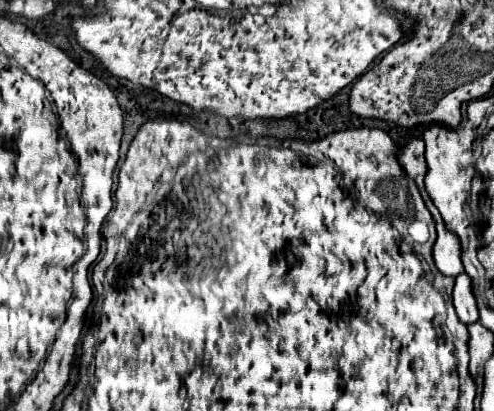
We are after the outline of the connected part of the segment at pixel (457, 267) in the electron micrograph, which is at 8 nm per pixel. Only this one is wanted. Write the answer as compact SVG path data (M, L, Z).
M431 213L435 219L435 229L437 229L437 241L433 245L433 261L435 267L447 275L447 277L457 277L463 273L463 263L461 263L461 243L457 235L445 229L443 219L439 213Z

